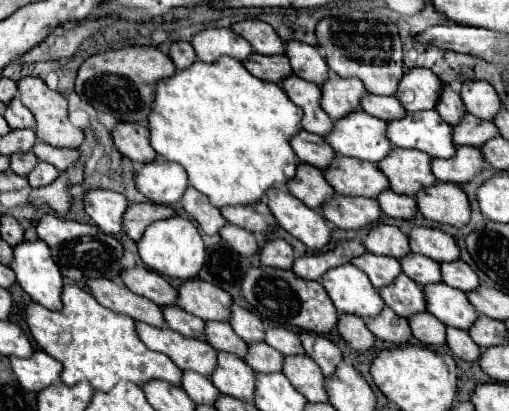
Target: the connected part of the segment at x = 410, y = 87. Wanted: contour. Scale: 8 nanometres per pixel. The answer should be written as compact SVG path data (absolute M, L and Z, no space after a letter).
M413 67L401 77L395 97L407 111L435 109L439 85L443 85L443 81L431 69Z

